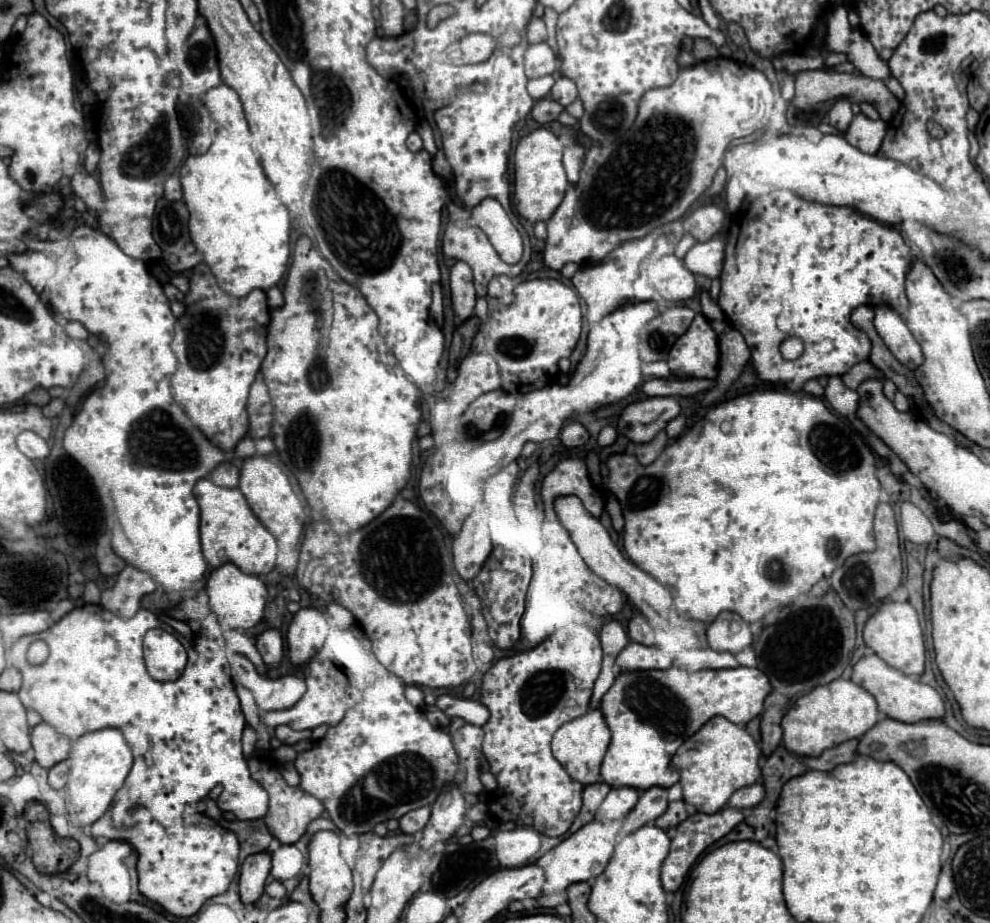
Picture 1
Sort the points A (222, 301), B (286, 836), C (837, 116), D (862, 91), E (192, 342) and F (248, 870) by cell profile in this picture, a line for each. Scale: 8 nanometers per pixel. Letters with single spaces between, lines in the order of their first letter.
A E
B
C
D
F

